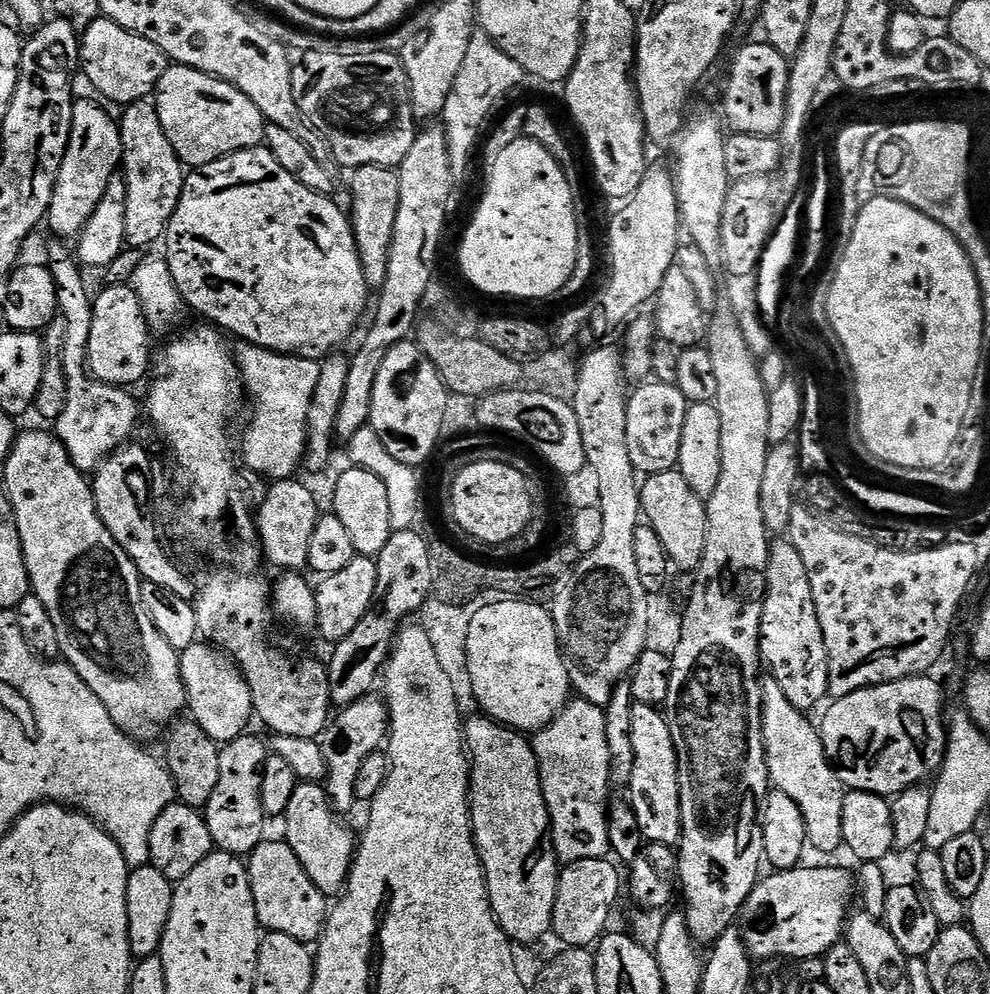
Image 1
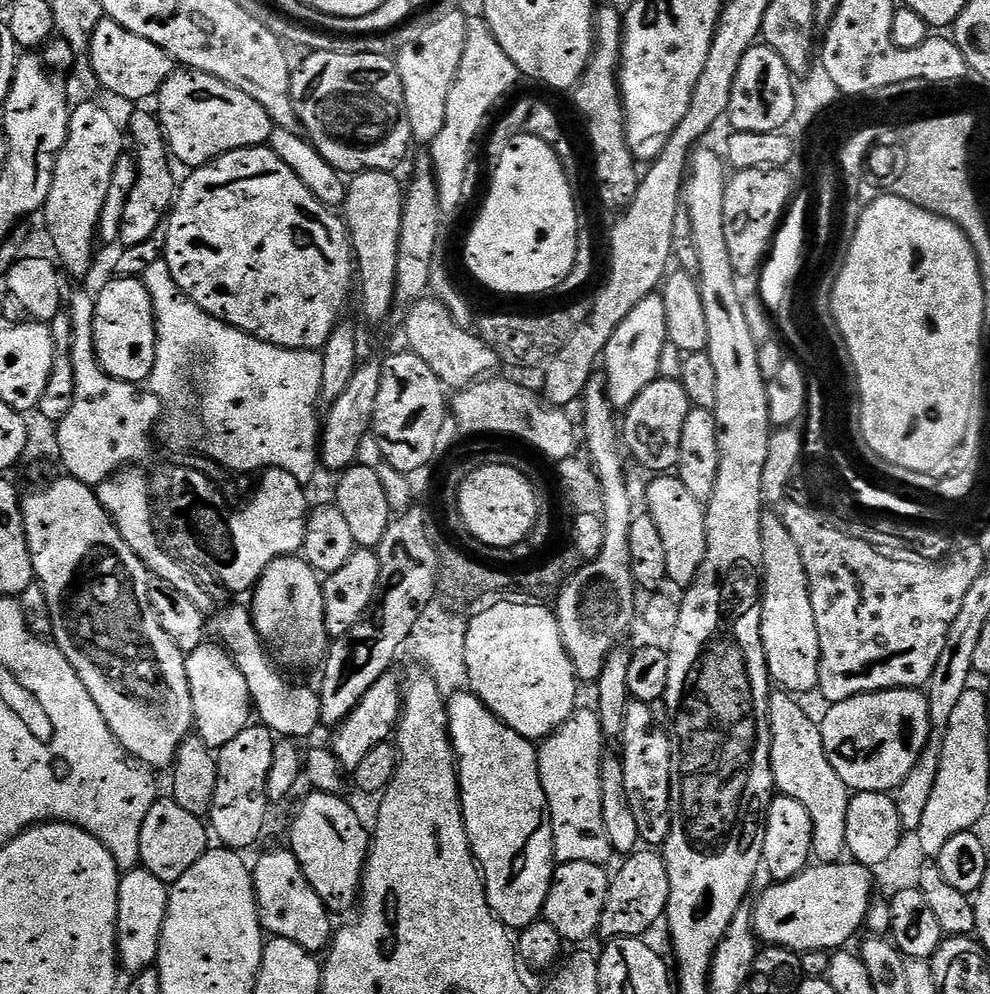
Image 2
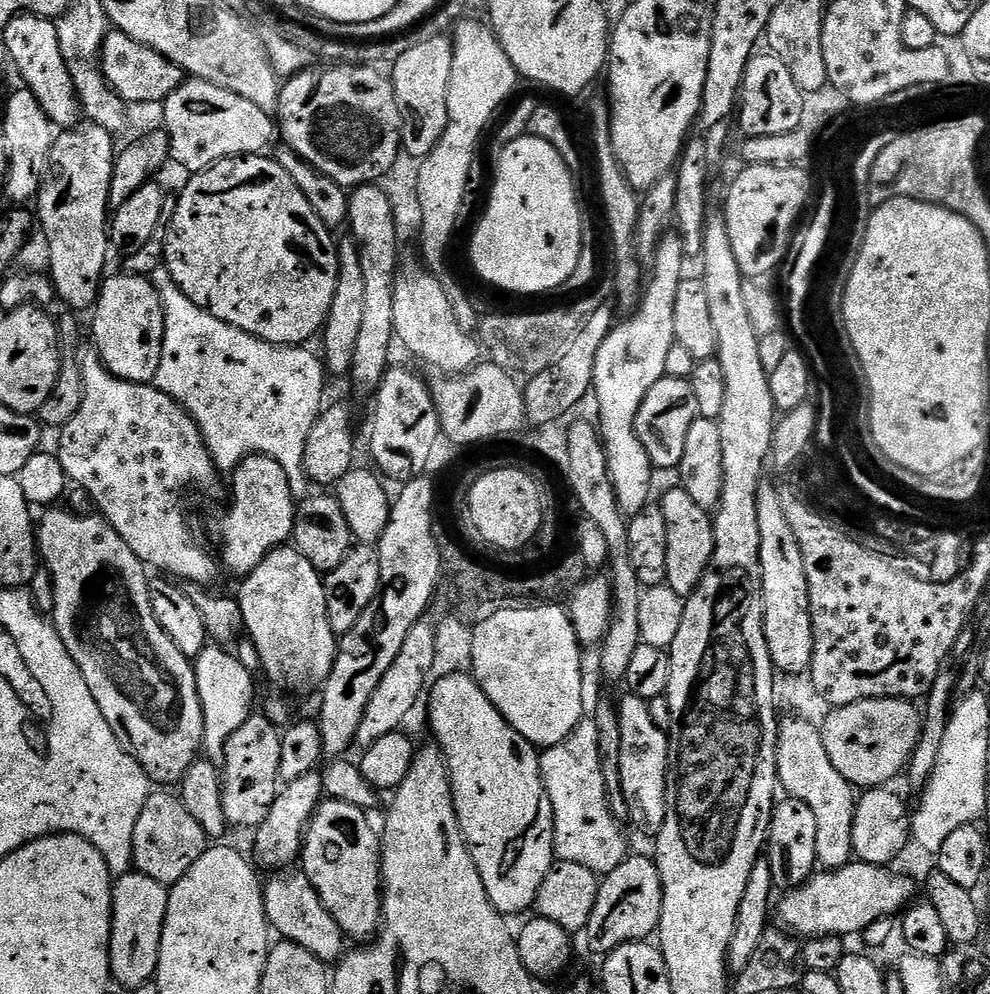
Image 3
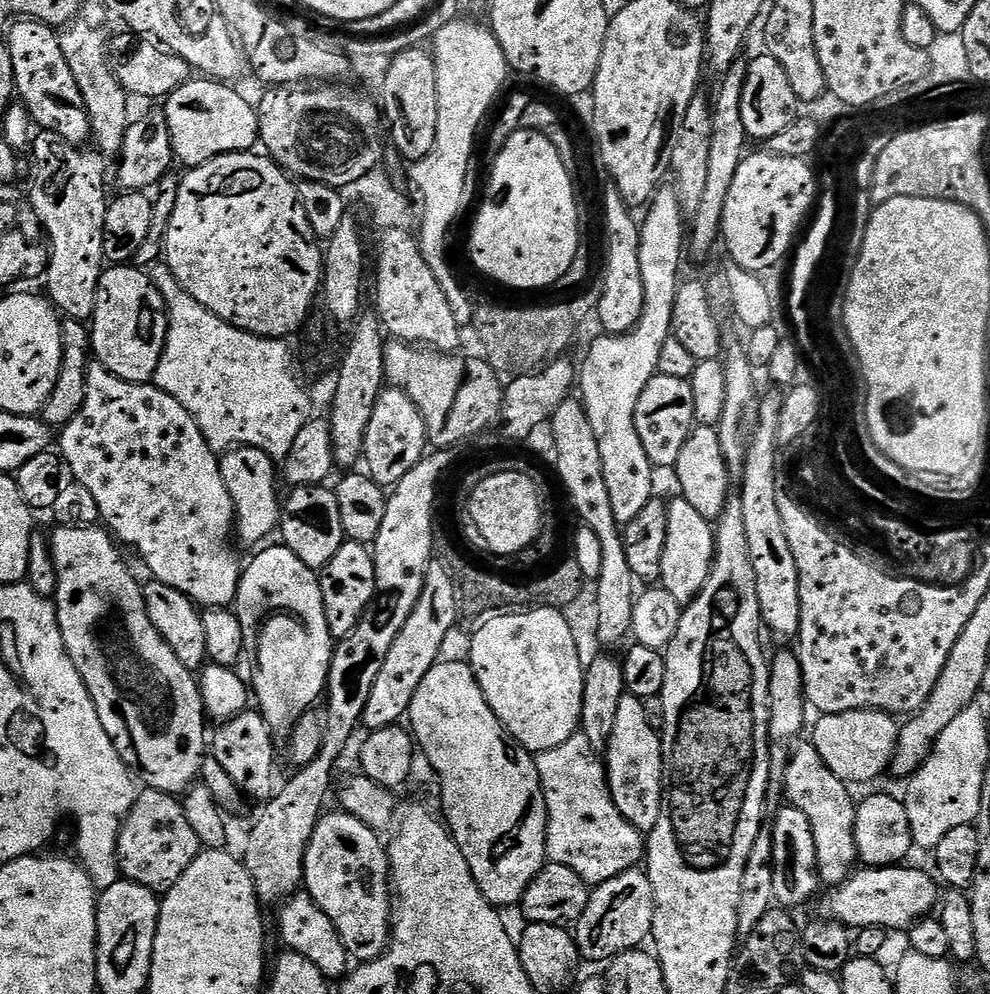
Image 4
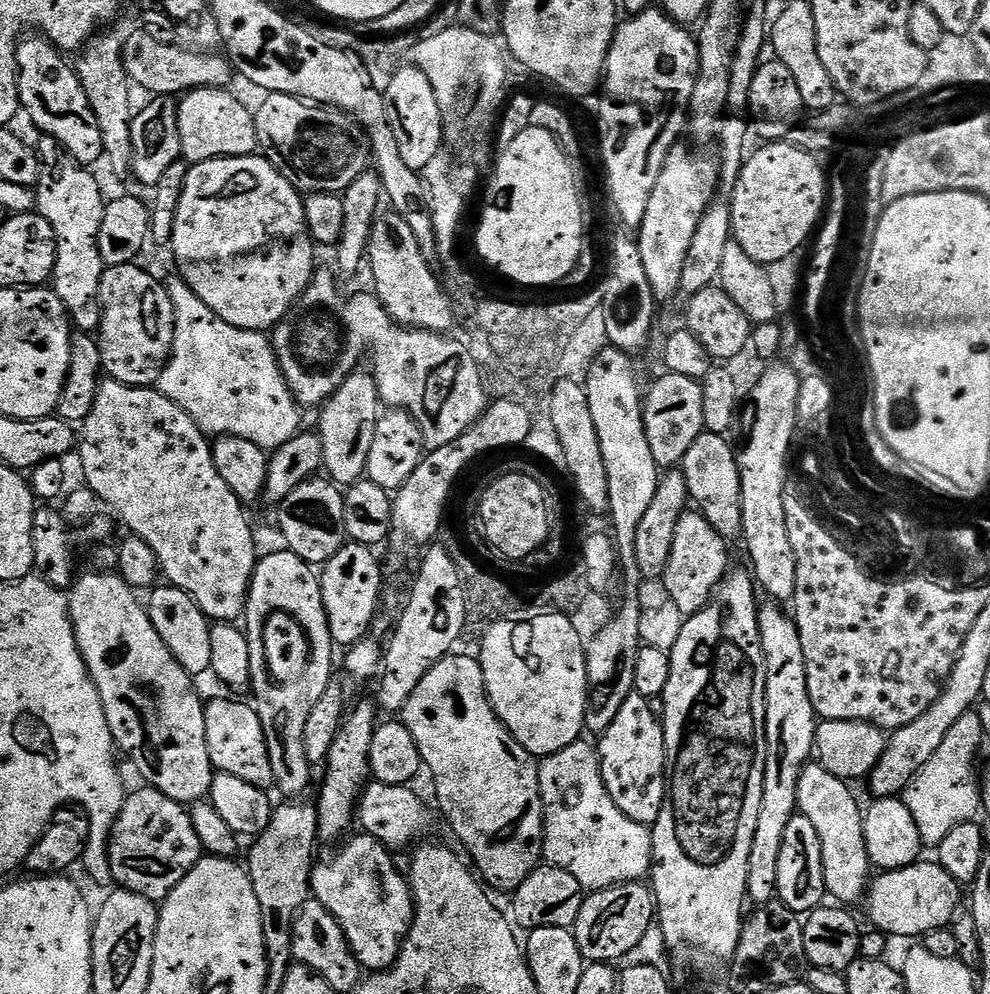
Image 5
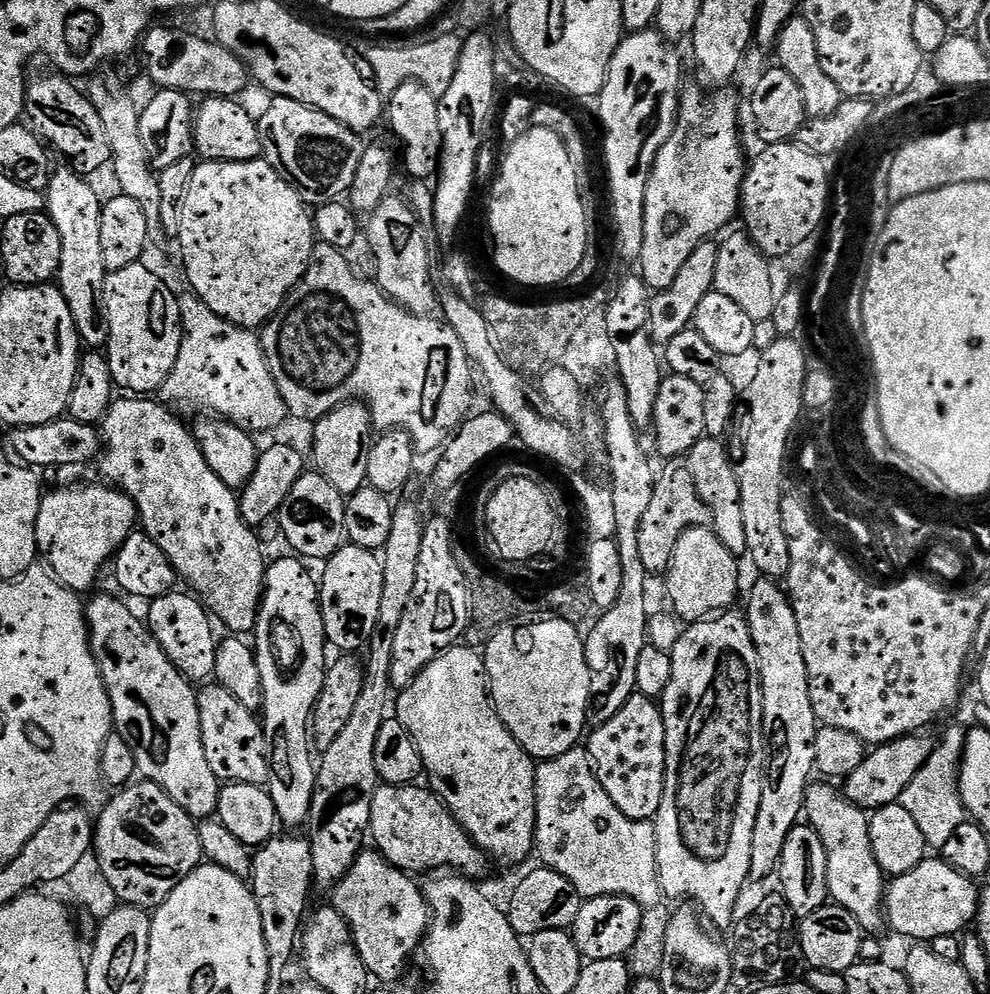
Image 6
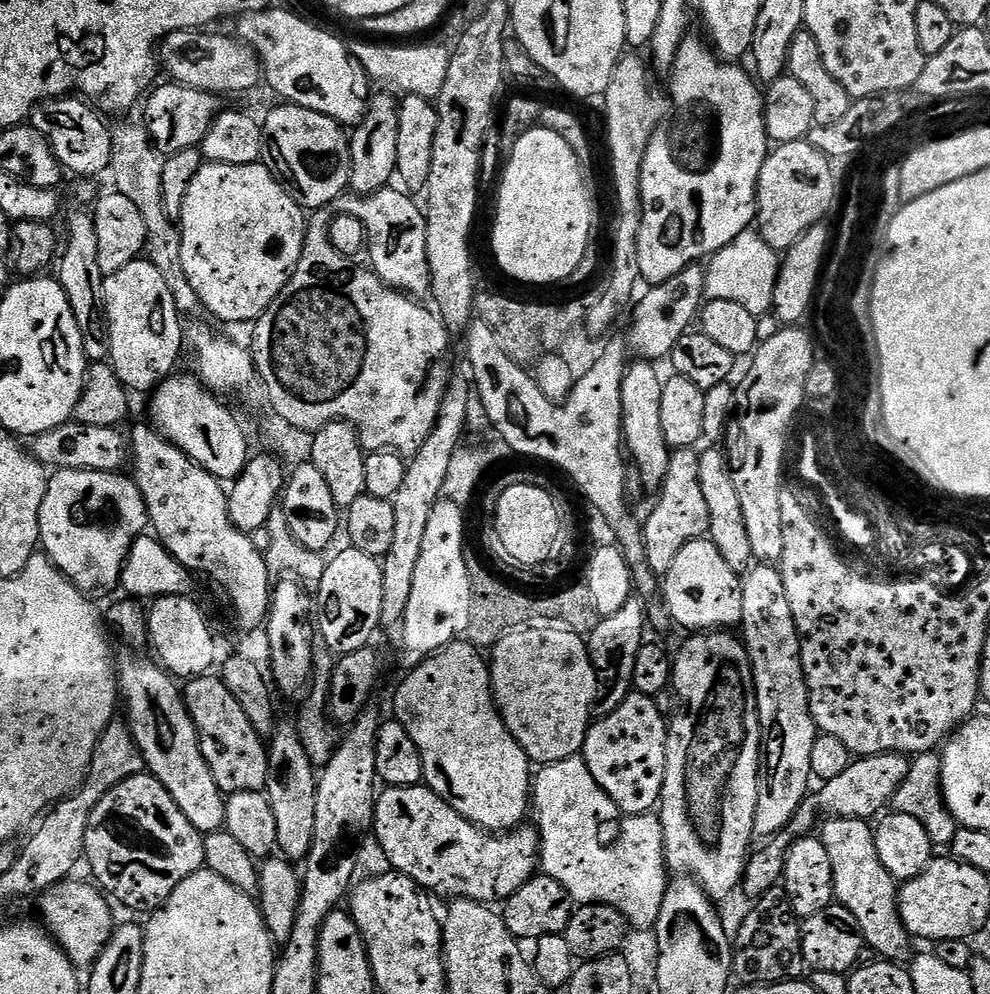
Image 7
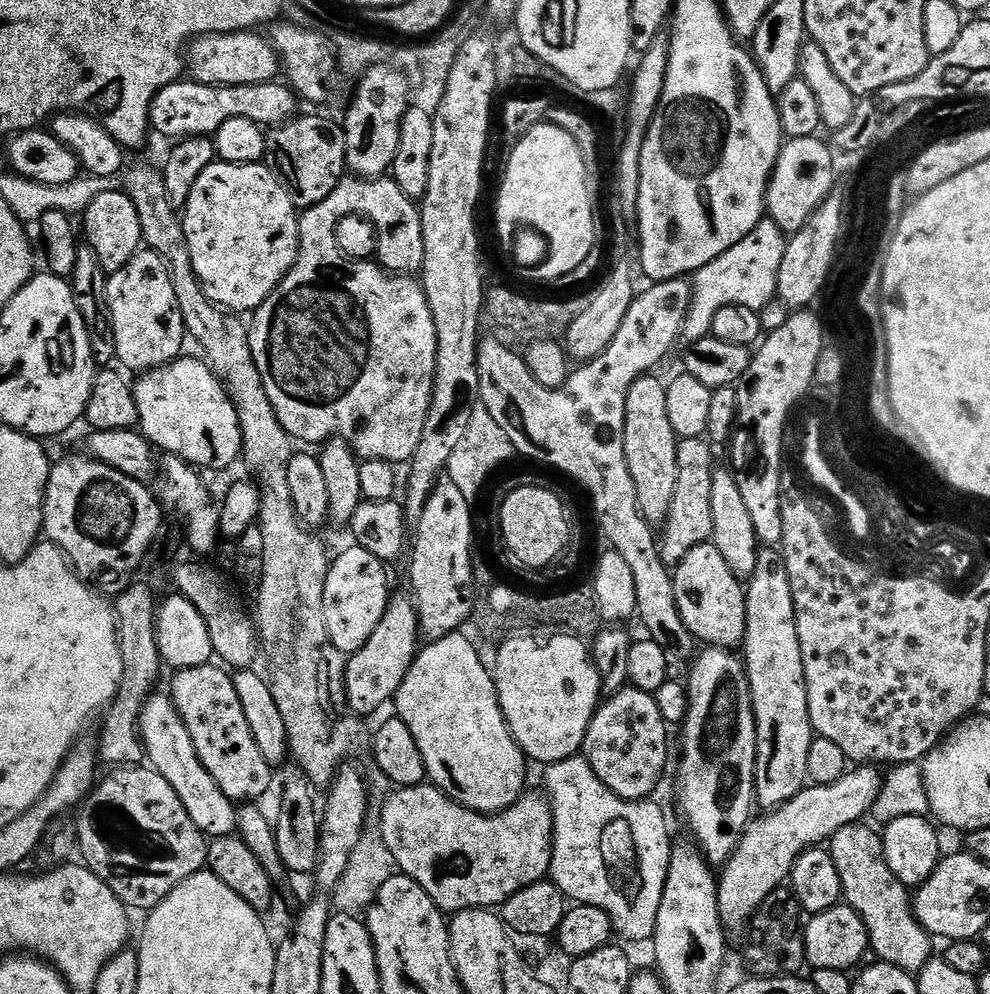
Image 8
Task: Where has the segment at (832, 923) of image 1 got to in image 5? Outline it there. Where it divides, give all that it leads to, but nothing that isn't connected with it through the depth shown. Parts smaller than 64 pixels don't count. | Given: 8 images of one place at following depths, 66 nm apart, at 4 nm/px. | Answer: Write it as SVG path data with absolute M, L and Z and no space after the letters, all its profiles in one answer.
M917 862L905 868L884 870L871 881L866 893L866 905L868 904L868 920L875 931L892 935L906 935L913 938L924 938L927 934L940 929L947 929L961 911L960 892L962 886L948 871L938 862L924 864Z

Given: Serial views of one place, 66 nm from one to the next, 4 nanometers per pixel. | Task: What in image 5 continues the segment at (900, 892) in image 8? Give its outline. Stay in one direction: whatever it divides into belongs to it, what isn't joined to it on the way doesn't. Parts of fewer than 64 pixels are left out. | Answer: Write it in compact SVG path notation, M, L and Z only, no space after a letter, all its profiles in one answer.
M812 762L805 767L804 772L798 778L798 798L796 806L799 815L810 818L814 830L818 830L818 842L822 842L822 870L824 871L824 890L833 901L844 906L853 906L865 899L870 887L870 877L874 872L874 865L866 850L866 838L864 837L864 812L862 804L856 801L856 796L851 792L849 785L839 780L830 770L826 770L819 762Z

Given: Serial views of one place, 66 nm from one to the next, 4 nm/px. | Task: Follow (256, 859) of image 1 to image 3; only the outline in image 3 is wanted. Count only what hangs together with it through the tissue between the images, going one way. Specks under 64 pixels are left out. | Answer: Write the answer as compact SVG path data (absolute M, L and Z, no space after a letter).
M280 870L263 885L264 913L268 919L271 931L277 932L280 940L289 940L302 950L310 950L314 958L321 960L325 966L332 966L345 955L346 937L344 931L330 918L326 906L322 906L322 898L310 886L308 879L296 870Z

